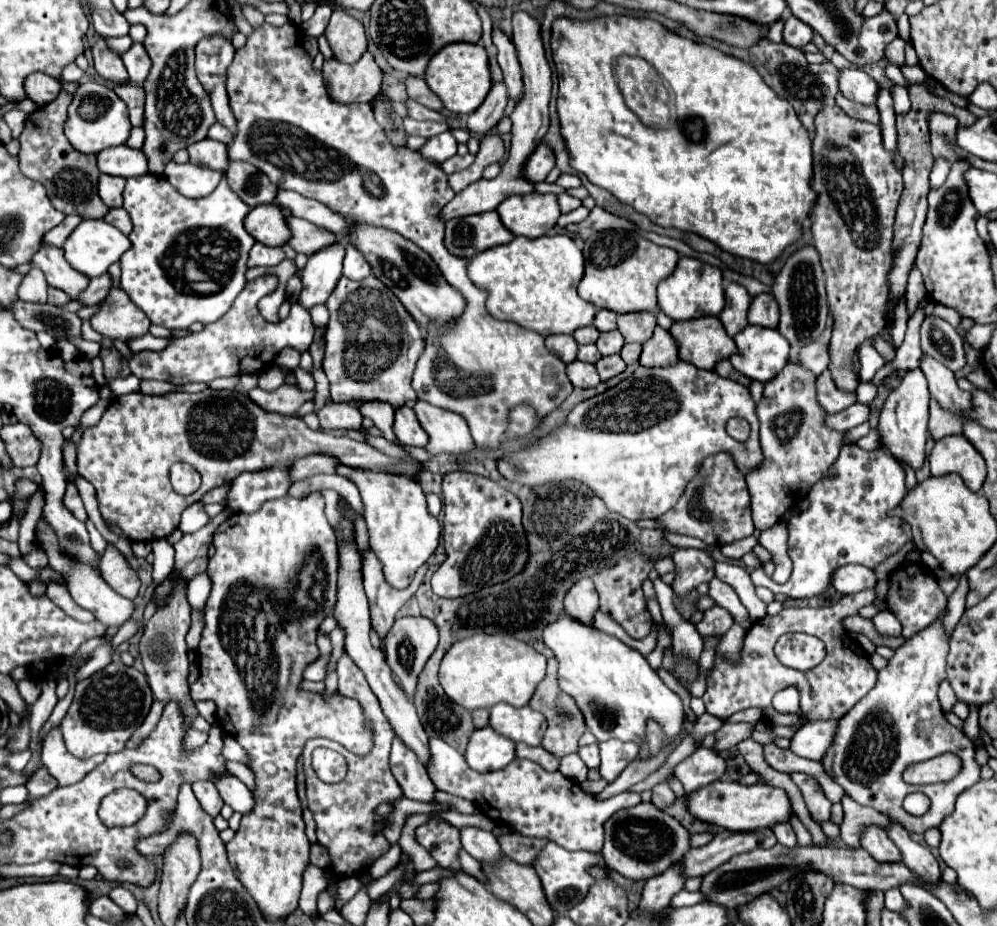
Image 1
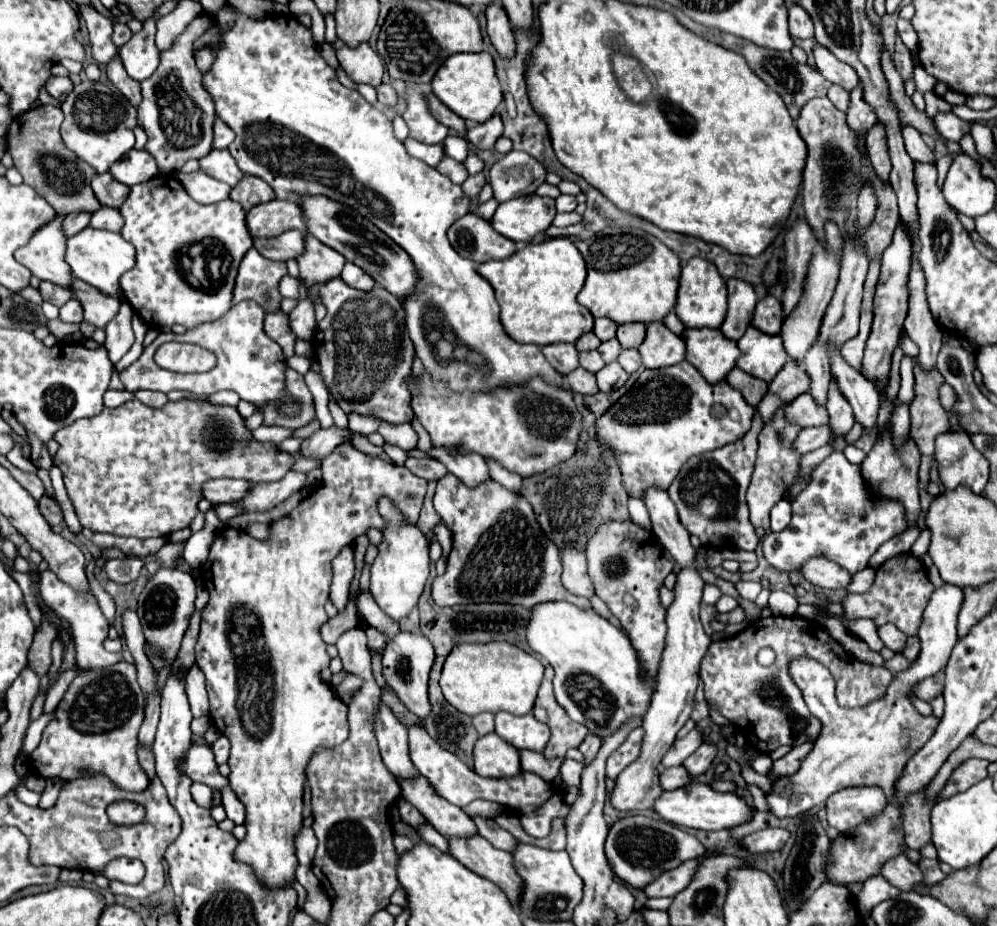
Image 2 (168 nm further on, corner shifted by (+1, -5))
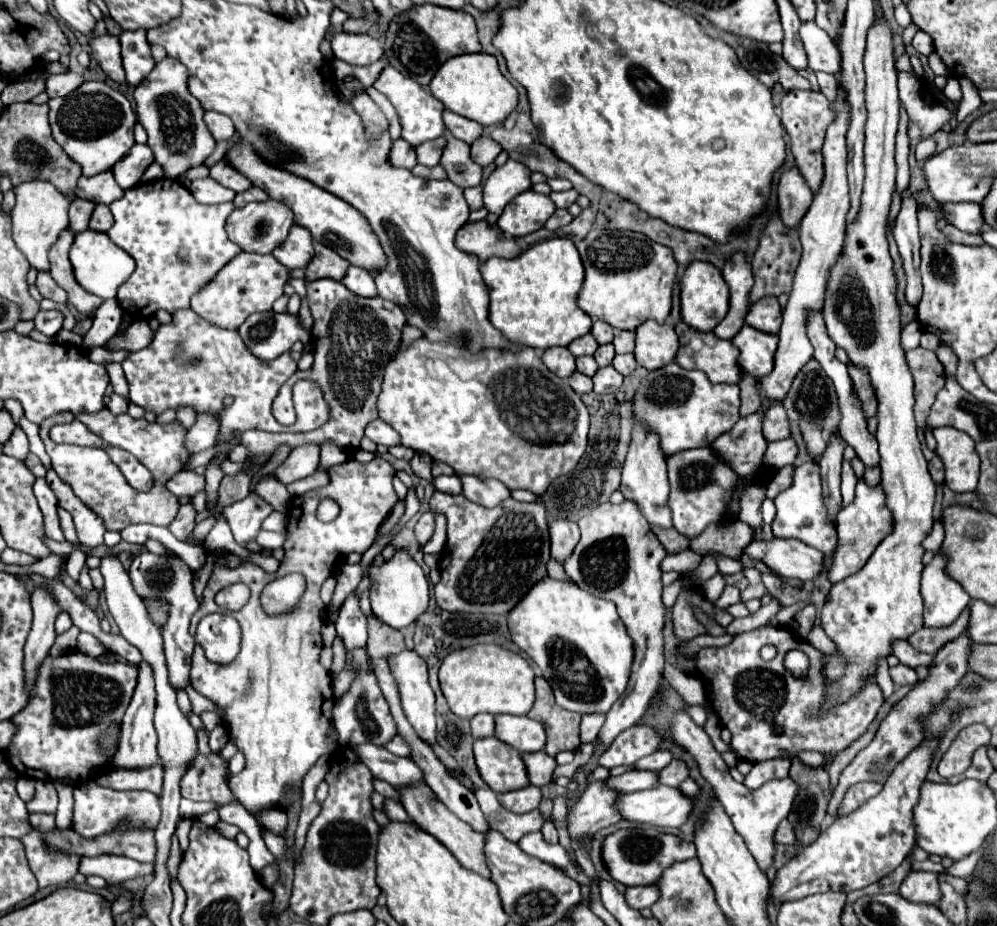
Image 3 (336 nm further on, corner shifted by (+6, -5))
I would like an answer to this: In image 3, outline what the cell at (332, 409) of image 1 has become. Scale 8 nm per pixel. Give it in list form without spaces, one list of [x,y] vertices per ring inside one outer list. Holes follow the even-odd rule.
[[[302,444],[302,446],[296,446],[290,452],[290,456],[274,470],[274,474],[284,484],[294,482],[298,478],[306,478],[306,476],[310,476],[310,474],[316,472],[318,458],[320,458],[318,444]]]

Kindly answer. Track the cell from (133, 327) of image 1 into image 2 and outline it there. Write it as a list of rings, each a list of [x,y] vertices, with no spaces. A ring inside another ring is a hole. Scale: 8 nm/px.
[[[73,278],[71,280],[71,290],[73,290],[75,298],[79,300],[79,304],[83,308],[85,320],[91,322],[97,328],[105,328],[107,322],[119,310],[119,298],[101,294],[101,292],[97,292],[97,288],[91,288],[83,280]]]

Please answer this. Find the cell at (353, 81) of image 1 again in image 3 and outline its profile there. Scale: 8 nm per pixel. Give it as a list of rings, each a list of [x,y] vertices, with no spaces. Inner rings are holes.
[[[340,32],[332,40],[332,52],[338,60],[352,66],[370,66],[382,56],[382,42],[368,34],[346,34]]]

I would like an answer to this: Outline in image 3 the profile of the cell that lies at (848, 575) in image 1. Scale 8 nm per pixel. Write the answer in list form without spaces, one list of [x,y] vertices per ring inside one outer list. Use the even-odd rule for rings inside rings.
[[[772,538],[770,542],[754,540],[744,548],[744,554],[762,560],[770,570],[782,576],[800,578],[804,582],[814,580],[824,572],[824,554],[794,538]]]

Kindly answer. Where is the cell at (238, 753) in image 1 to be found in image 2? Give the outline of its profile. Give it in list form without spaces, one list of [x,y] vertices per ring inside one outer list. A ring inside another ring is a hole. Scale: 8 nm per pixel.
[[[219,736],[219,738],[215,740],[215,744],[211,746],[211,750],[213,750],[213,754],[215,754],[215,762],[217,762],[217,764],[225,764],[227,758],[229,758],[231,744],[229,744],[229,740],[227,740],[225,736]]]

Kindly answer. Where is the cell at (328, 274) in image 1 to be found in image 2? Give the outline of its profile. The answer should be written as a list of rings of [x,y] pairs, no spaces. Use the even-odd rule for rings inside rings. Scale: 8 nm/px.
[[[307,298],[299,300],[299,304],[289,312],[289,328],[299,340],[305,340],[305,342],[313,340],[317,322],[315,322],[315,310],[313,310],[311,300]]]

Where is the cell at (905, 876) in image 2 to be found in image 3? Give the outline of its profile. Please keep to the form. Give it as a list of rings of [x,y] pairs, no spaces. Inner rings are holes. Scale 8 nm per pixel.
[[[910,870],[908,876],[900,884],[900,894],[910,902],[926,902],[938,904],[940,890],[938,890],[938,874],[934,872],[916,872]]]

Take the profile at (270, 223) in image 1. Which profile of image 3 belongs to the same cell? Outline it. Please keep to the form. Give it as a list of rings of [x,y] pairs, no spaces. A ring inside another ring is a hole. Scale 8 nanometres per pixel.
[[[302,226],[290,228],[288,238],[280,244],[280,248],[274,248],[272,256],[274,256],[280,264],[284,264],[288,270],[306,268],[306,264],[308,264],[308,262],[312,260],[312,256],[314,256],[310,232],[306,232],[306,228],[302,228]]]

